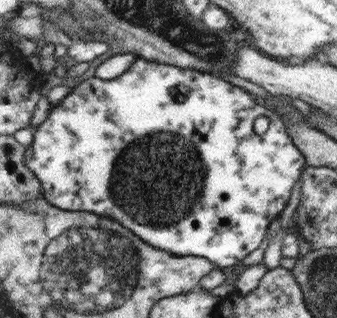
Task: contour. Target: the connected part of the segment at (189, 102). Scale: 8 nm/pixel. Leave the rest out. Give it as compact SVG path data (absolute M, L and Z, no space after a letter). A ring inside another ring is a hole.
M138 57L122 74L112 80L100 80L93 76L75 85L73 91L54 106L46 123L35 129L33 141L25 152L25 163L42 181L44 196L58 208L114 218L124 228L129 229L135 238L151 245L152 248L160 248L178 257L200 256L218 268L235 266L236 262L242 261L248 252L256 250L262 242L262 236L266 234L266 226L270 224L270 220L274 220L280 214L280 210L286 206L290 192L293 191L292 186L298 180L298 172L305 159L300 156L301 152L298 152L292 143L286 128L282 126L282 120L270 110L266 110L266 107L246 90L233 86L210 73L147 61ZM259 116L264 116L269 121L266 131L261 135L252 131L253 122Z

